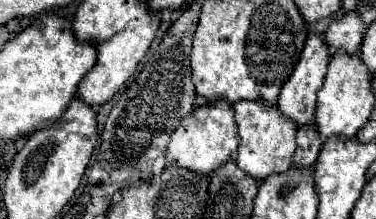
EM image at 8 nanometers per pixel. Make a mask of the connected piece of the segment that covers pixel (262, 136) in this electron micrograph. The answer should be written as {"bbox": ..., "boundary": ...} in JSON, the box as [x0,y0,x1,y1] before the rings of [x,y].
{"bbox":[233,101,297,183],"boundary":[[[239,101],[233,105],[235,109],[235,121],[239,129],[239,151],[237,151],[237,167],[257,179],[259,183],[267,179],[271,173],[283,173],[289,171],[293,165],[293,153],[295,153],[295,133],[297,127],[293,121],[283,119],[279,115],[277,107],[267,107],[255,101]]]}

